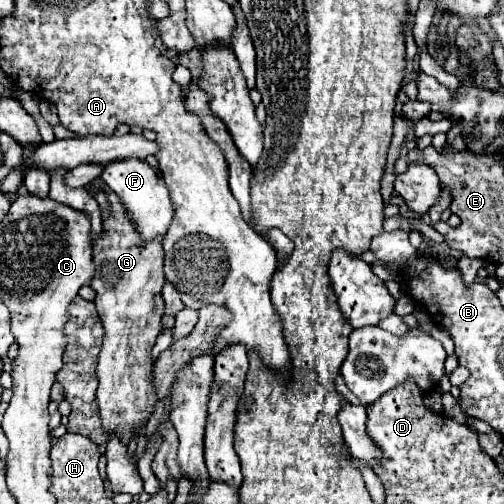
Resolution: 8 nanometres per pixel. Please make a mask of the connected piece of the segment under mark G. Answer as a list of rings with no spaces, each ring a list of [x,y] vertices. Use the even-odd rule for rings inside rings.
[[[107,192],[107,202],[109,202],[109,218],[103,220],[103,234],[95,240],[95,278],[91,282],[91,288],[97,292],[95,306],[101,316],[103,328],[105,328],[105,342],[101,346],[99,354],[99,366],[97,366],[97,376],[99,376],[99,388],[97,388],[97,404],[99,404],[99,414],[105,432],[111,432],[105,458],[107,458],[107,480],[111,482],[111,490],[115,494],[127,492],[127,494],[141,494],[143,492],[143,480],[137,472],[135,466],[135,454],[129,452],[129,446],[121,442],[123,434],[129,430],[133,436],[139,436],[141,424],[149,420],[153,414],[155,404],[159,402],[157,390],[153,386],[153,358],[151,358],[151,348],[155,346],[157,336],[163,330],[163,298],[161,298],[161,288],[165,282],[163,270],[164,251],[161,246],[161,238],[155,238],[153,242],[143,242],[141,236],[137,234],[135,224],[127,218],[127,210],[123,202],[117,198],[117,194]]]

